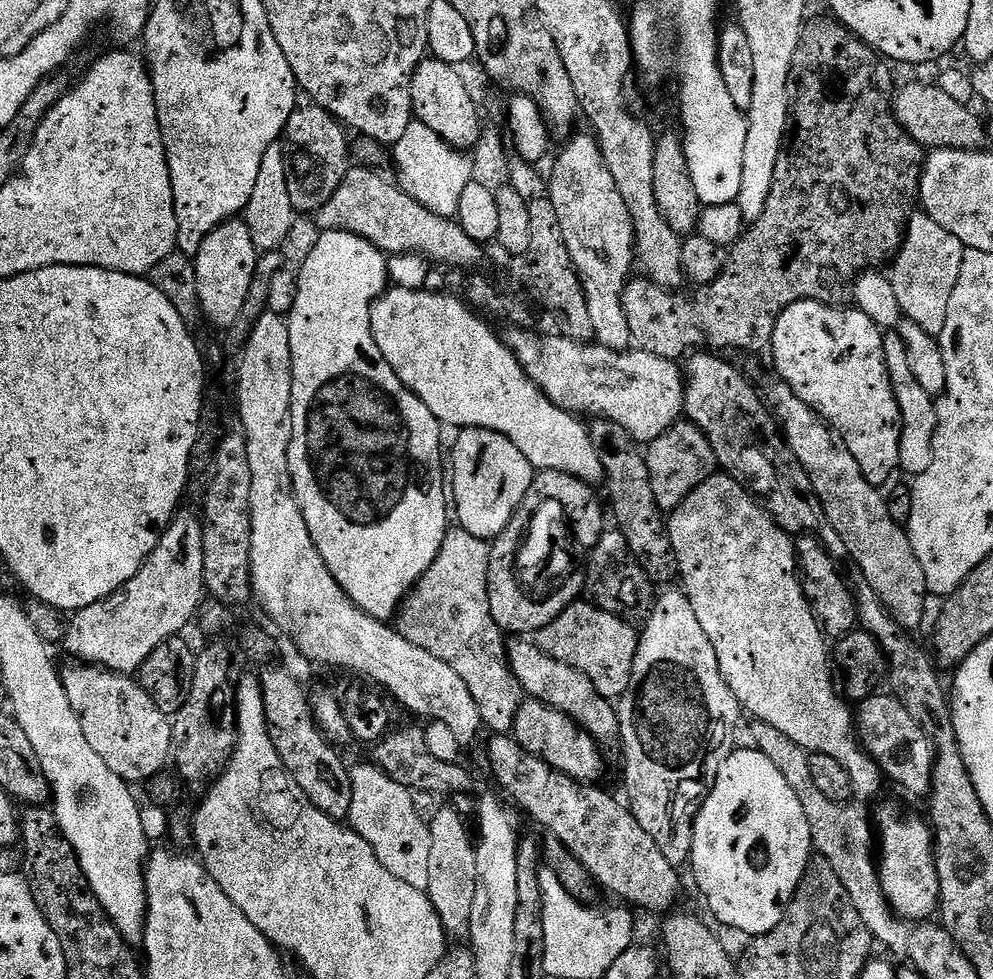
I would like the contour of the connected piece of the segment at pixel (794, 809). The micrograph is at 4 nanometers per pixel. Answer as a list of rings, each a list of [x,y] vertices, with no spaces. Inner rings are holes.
[[[737,747],[726,762],[722,762],[718,778],[700,807],[694,826],[690,869],[696,875],[696,884],[708,899],[713,914],[726,927],[737,928],[748,938],[755,938],[774,930],[774,926],[782,922],[784,912],[808,868],[808,861],[813,859],[814,849],[810,822],[806,822],[806,814],[802,814],[798,794],[790,790],[790,782],[782,778],[778,766],[774,766],[766,754],[756,751],[755,747],[747,747]]]

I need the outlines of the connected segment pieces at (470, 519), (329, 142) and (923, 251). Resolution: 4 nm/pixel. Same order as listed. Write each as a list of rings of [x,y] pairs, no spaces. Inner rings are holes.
[[[465,428],[459,433],[456,445],[450,452],[450,496],[454,501],[454,516],[458,519],[459,527],[466,529],[480,540],[493,541],[510,522],[510,518],[520,509],[522,498],[526,498],[526,490],[534,483],[532,463],[514,446],[510,438],[485,428]]]
[[[309,103],[307,107],[297,107],[288,119],[282,143],[288,153],[288,185],[293,209],[300,214],[315,214],[334,198],[334,190],[338,190],[342,178],[346,178],[350,167],[350,140],[348,144],[345,129],[335,116],[317,104]]]
[[[913,215],[908,221],[904,243],[900,245],[900,251],[896,253],[890,264],[890,269],[892,268],[890,279],[894,286],[894,294],[898,294],[898,302],[905,306],[948,305],[950,294],[954,294],[954,286],[958,286],[958,278],[962,274],[962,258],[965,251],[962,241],[954,238],[950,230],[938,226],[938,222],[934,222],[932,216]]]

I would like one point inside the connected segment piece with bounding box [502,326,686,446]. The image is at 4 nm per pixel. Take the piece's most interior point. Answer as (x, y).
(645, 394)

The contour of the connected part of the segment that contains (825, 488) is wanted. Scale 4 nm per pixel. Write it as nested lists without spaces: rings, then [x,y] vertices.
[[[780,382],[777,385],[772,392],[773,401],[771,400],[775,415],[782,425],[782,431],[788,441],[788,449],[806,470],[806,474],[826,510],[826,518],[832,523],[834,530],[838,530],[838,534],[842,534],[842,542],[846,542],[846,550],[850,550],[854,562],[858,562],[858,566],[862,566],[862,574],[866,574],[866,582],[870,582],[870,586],[874,586],[874,590],[878,590],[878,598],[882,598],[882,602],[892,611],[892,617],[903,628],[919,629],[922,622],[924,597],[929,594],[929,591],[922,570],[922,562],[918,562],[918,558],[914,554],[912,544],[908,541],[907,531],[894,522],[888,509],[889,501],[886,496],[884,500],[883,494],[880,493],[883,491],[872,483],[860,461],[848,449],[836,429],[831,424],[827,424],[813,408],[806,406],[806,402],[802,402],[802,398],[795,396],[788,389],[787,384]]]

